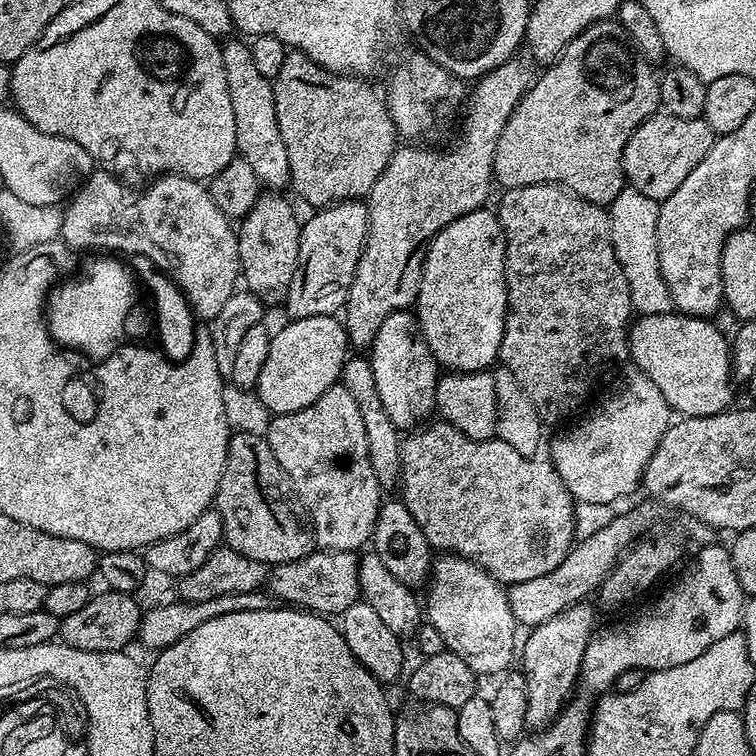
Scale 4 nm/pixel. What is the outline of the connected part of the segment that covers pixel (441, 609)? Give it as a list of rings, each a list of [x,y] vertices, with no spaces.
[[[444,554],[431,565],[431,573],[426,581],[428,588],[428,604],[426,600],[426,620],[432,624],[435,630],[441,634],[447,651],[458,654],[470,666],[470,670],[476,672],[477,677],[492,676],[495,672],[504,674],[509,671],[514,657],[518,652],[518,636],[516,631],[518,625],[514,614],[510,610],[508,593],[502,587],[500,581],[496,580],[487,572],[482,570],[474,562],[455,554]]]

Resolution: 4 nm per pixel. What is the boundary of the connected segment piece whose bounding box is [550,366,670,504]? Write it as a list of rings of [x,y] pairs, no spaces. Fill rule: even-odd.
[[[628,366],[624,370],[624,377],[617,382],[616,389],[573,432],[558,437],[552,444],[550,462],[558,470],[573,501],[609,504],[614,502],[614,498],[633,495],[637,491],[635,488],[641,487],[646,466],[654,450],[658,450],[662,434],[666,434],[668,429],[670,409],[666,398],[662,398],[662,390],[658,390],[658,386],[654,386],[654,382],[650,382],[648,375],[639,368]]]

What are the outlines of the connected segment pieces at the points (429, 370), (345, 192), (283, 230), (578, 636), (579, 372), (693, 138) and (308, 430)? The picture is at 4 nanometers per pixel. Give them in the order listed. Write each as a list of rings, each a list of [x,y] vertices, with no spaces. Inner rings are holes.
[[[411,311],[390,314],[390,318],[386,318],[382,326],[378,326],[378,334],[370,349],[370,359],[382,407],[386,414],[390,414],[390,422],[394,422],[396,428],[415,429],[421,422],[429,419],[428,415],[433,415],[438,365],[432,357],[430,346],[424,341],[424,335],[420,333],[420,321]]]
[[[295,50],[289,51],[286,62],[282,62],[282,70],[278,70],[271,81],[278,130],[282,130],[282,142],[286,142],[286,158],[290,158],[288,179],[291,191],[296,191],[316,210],[327,208],[339,200],[367,197],[398,147],[396,124],[388,112],[385,97],[381,93],[379,96],[368,85],[367,79],[326,70],[304,52]]]
[[[276,190],[265,191],[254,202],[254,206],[246,213],[238,224],[238,254],[240,255],[240,271],[247,291],[260,299],[261,305],[283,305],[290,290],[290,281],[294,278],[294,270],[298,266],[298,246],[300,245],[301,217],[296,217],[294,209],[288,205],[288,200]]]
[[[588,602],[572,604],[562,610],[562,614],[554,614],[554,618],[531,629],[525,640],[523,637],[518,664],[520,660],[519,667],[526,678],[526,722],[529,729],[539,730],[551,724],[577,687],[586,646],[598,628],[597,609],[590,605]]]
[[[558,184],[509,188],[500,200],[498,215],[506,240],[504,273],[508,287],[508,312],[500,343],[499,363],[526,390],[541,421],[551,426],[576,412],[588,400],[592,383],[615,364],[629,359],[628,330],[634,316],[630,286],[614,254],[608,208],[586,202]]]
[[[667,114],[651,116],[632,133],[624,147],[624,178],[646,198],[659,202],[670,198],[686,179],[686,174],[706,158],[706,150],[712,148],[714,134],[702,118],[678,118]]]
[[[338,382],[310,406],[290,414],[273,415],[271,419],[266,431],[268,445],[299,503],[306,512],[308,507],[315,543],[330,552],[363,549],[372,538],[382,489],[378,478],[374,478],[374,466],[370,466],[366,429],[350,390]]]

